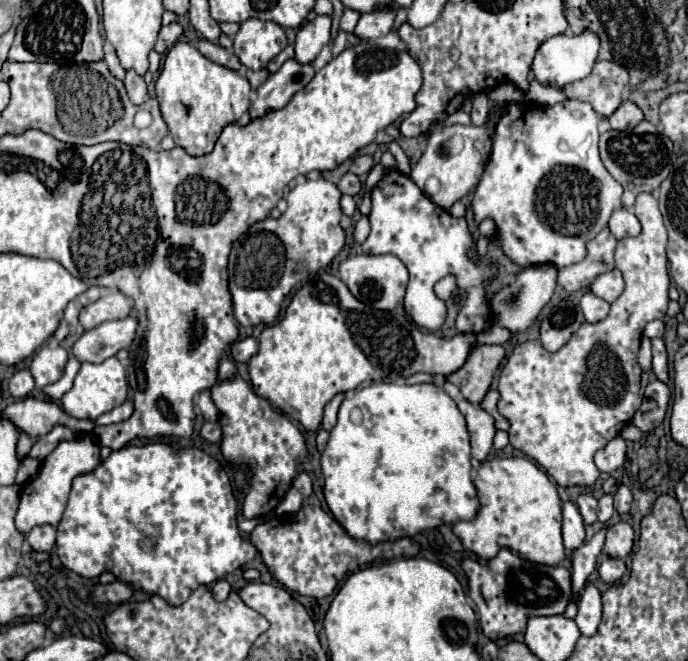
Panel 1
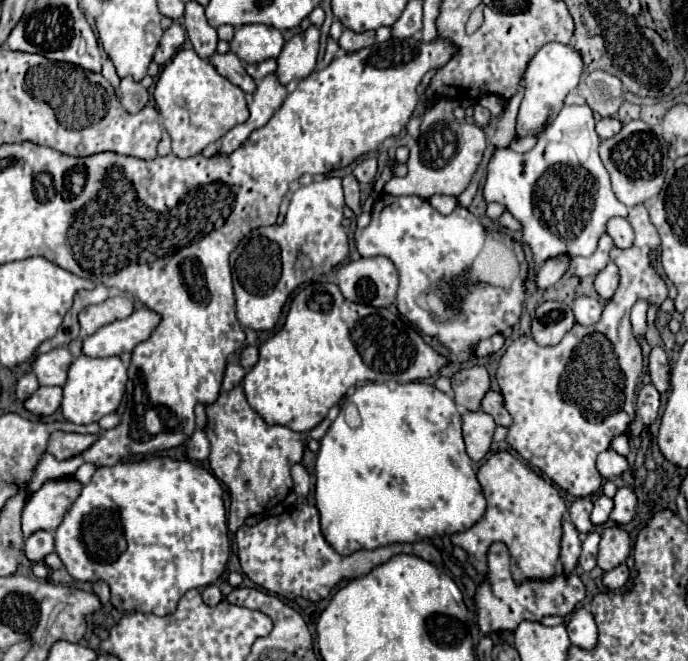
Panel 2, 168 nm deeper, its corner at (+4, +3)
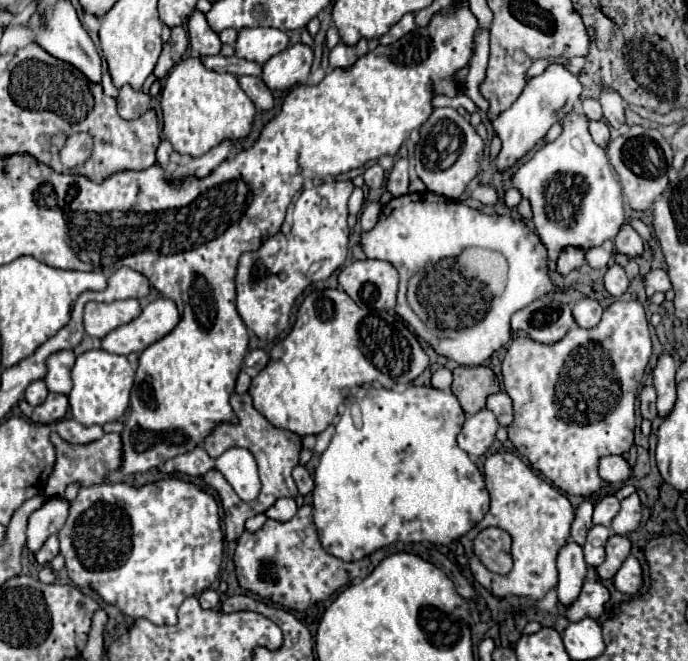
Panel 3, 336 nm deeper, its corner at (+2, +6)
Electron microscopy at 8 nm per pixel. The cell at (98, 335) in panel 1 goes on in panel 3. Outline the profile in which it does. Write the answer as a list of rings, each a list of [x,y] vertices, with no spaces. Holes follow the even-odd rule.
[[[158,297],[148,303],[136,319],[112,329],[104,339],[100,339],[100,347],[108,353],[118,355],[128,355],[132,351],[140,353],[148,345],[170,333],[178,321],[180,315],[174,301]]]

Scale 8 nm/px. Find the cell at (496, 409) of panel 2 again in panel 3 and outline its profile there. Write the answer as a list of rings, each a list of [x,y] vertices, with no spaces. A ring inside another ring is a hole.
[[[504,391],[492,393],[486,401],[486,407],[496,415],[500,425],[510,425],[512,423],[512,401]]]

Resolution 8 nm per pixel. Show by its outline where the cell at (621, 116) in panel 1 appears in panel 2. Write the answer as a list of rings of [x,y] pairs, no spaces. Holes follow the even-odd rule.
[[[602,118],[596,122],[596,134],[600,136],[600,140],[608,140],[612,136],[616,136],[620,132],[622,124],[618,118]]]

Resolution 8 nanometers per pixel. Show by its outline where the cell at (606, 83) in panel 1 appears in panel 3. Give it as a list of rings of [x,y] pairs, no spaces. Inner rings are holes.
[[[604,87],[598,95],[598,101],[604,111],[604,119],[610,127],[620,129],[624,125],[624,99],[612,87]]]

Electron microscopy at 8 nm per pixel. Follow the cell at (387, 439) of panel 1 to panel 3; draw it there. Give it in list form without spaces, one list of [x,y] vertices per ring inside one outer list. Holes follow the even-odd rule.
[[[410,385],[398,393],[384,387],[364,387],[358,391],[351,411],[354,423],[344,411],[314,471],[314,523],[322,547],[330,555],[342,561],[356,561],[394,541],[448,545],[482,521],[490,497],[482,473],[456,443],[466,413],[452,391]]]

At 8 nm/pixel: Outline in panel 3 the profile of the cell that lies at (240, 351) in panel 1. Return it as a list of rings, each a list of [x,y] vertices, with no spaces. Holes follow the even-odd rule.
[[[254,349],[244,357],[244,365],[246,367],[254,367],[256,371],[260,371],[264,365],[268,363],[268,355],[262,349]]]

